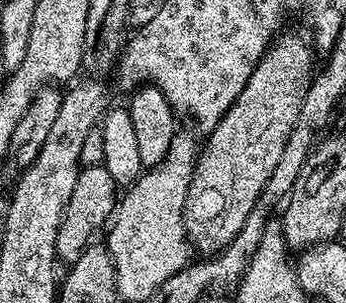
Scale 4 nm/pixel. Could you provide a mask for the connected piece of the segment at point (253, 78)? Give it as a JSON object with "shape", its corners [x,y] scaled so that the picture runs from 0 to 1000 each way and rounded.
{"shape":[[[832,99],[792,125],[777,162],[743,205],[743,221],[725,238],[702,304],[691,304],[679,343],[656,356],[633,409],[621,409],[613,429],[601,432],[604,472],[595,482],[590,472],[587,492],[572,505],[569,548],[558,558],[558,591],[535,650],[535,772],[566,822],[572,812],[584,825],[584,842],[627,842],[679,792],[679,779],[711,736],[714,713],[737,686],[798,541],[815,525],[818,488],[827,485],[832,452],[864,396],[867,350],[910,248],[910,165],[884,116],[882,129],[876,116]]]}

